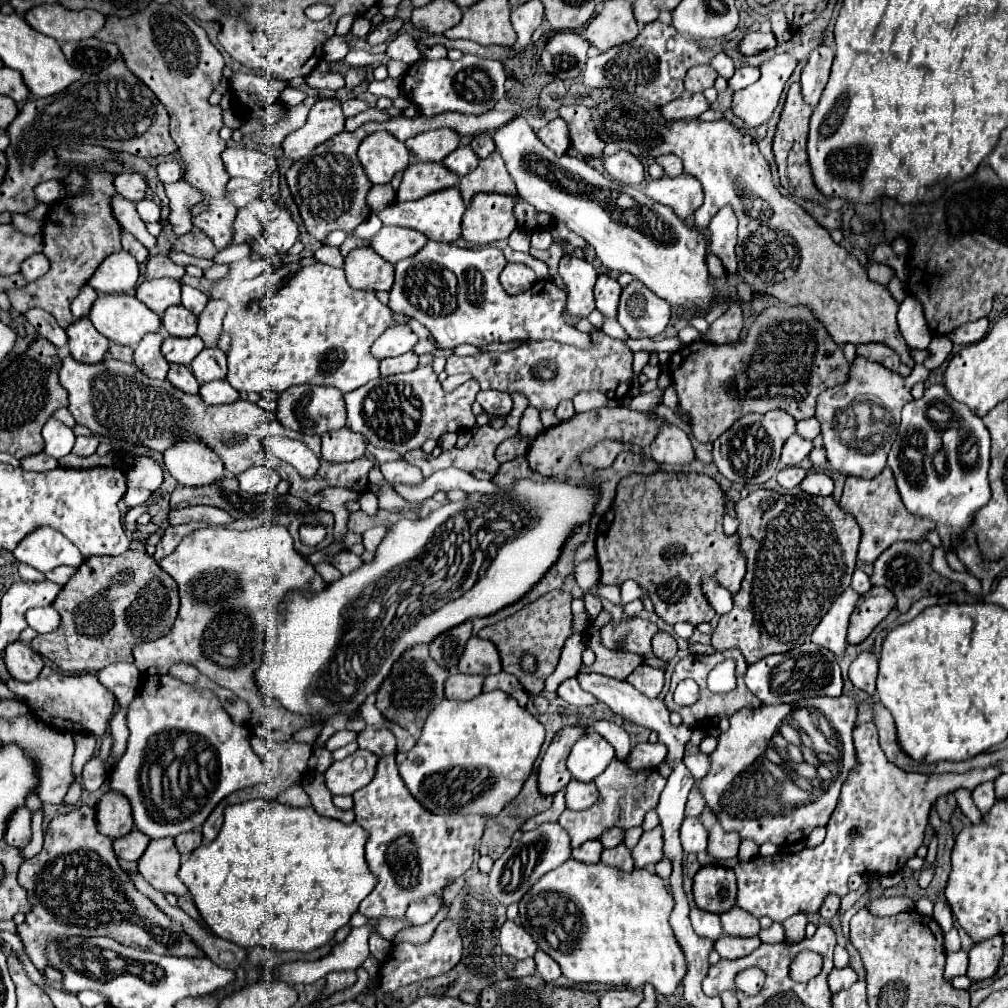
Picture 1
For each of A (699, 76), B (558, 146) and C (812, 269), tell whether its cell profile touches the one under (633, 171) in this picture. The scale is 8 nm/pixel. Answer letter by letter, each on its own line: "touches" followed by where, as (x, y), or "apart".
A: apart
B: apart
C: touches (630, 153)

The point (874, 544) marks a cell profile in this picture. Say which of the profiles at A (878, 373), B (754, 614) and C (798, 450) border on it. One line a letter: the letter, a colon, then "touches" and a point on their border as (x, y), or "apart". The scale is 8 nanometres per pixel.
A: touches (867, 478)
B: touches (856, 524)
C: apart

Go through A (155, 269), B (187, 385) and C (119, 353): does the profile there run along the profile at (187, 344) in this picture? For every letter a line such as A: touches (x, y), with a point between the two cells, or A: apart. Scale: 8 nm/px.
A: apart
B: touches (180, 364)
C: apart

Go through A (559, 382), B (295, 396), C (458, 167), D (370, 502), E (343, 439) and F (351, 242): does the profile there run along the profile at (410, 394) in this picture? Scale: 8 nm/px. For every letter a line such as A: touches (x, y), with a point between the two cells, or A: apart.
A: touches (477, 381)
B: touches (345, 409)
C: apart
D: apart
E: touches (357, 431)
F: apart

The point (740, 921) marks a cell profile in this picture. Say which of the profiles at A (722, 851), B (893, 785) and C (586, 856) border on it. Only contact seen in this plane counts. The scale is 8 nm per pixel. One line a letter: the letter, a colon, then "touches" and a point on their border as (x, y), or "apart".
A: apart
B: touches (747, 911)
C: apart

